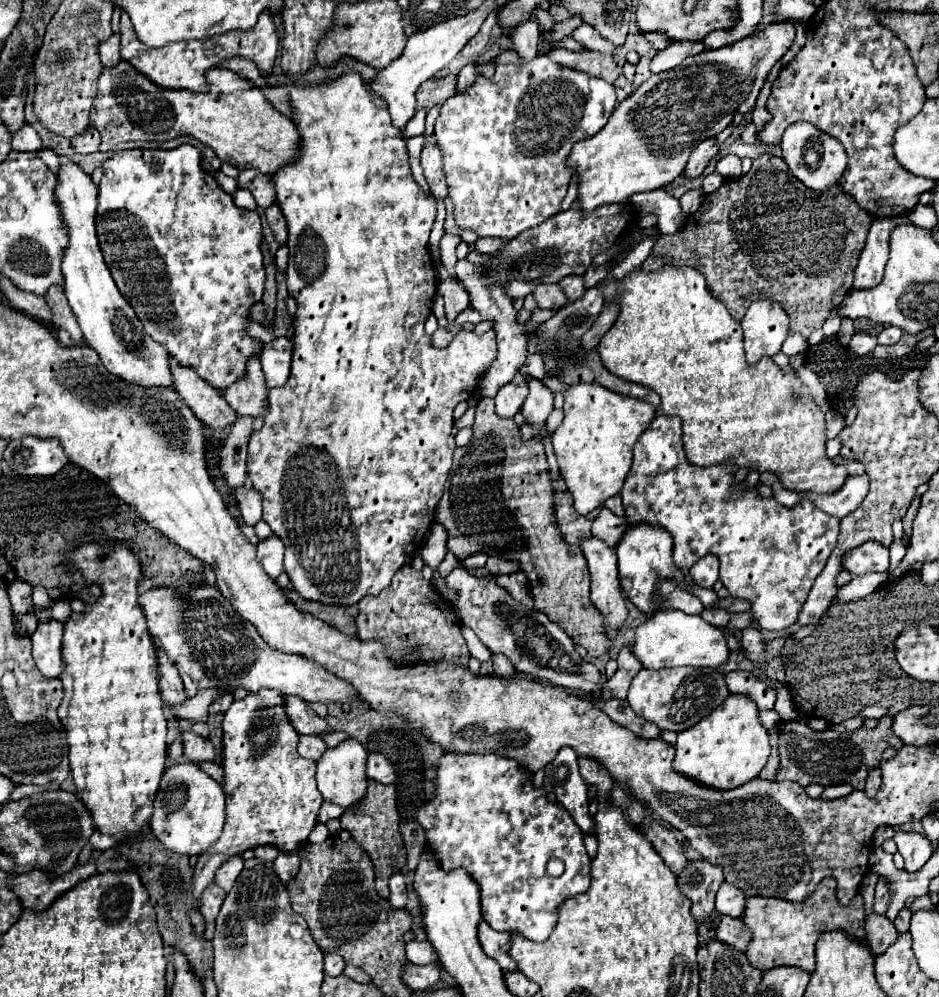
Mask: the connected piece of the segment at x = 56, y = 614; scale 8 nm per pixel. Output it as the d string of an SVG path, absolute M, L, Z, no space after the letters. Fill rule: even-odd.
M57 600L57 602L55 602L55 606L53 606L53 618L65 624L65 620L67 620L67 616L69 616L69 614L71 614L69 602L67 602L67 600Z

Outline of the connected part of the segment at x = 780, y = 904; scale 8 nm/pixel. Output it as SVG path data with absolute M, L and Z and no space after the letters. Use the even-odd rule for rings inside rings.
M823 878L819 888L799 904L781 898L747 898L747 914L743 916L743 922L753 932L753 940L745 952L749 962L761 972L777 966L797 966L811 974L815 970L815 944L823 932L845 930L847 936L863 942L867 918L865 900L863 896L855 896L851 904L841 906L835 896L835 884L833 878Z

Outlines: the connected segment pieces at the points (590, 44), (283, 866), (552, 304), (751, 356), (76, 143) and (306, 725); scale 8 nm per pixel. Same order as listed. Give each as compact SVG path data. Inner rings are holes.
M581 24L575 32L573 38L587 50L597 50L597 52L609 52L611 56L617 54L617 48L611 46L611 42L603 40L603 36L599 36L599 32L595 32L589 24Z
M281 852L273 862L273 868L281 878L281 882L289 882L299 872L299 864L301 864L299 852Z
M539 284L533 296L537 298L539 308L547 308L547 310L559 310L569 302L565 292L559 288L559 284Z
M757 300L747 308L741 328L745 336L743 342L747 364L757 364L759 358L781 352L789 332L789 316L783 312L781 304Z
M85 128L81 134L71 138L71 148L75 152L79 152L79 154L93 154L93 152L97 152L99 144L101 144L99 132L95 132L93 128Z
M287 696L287 714L291 716L291 722L295 726L295 730L299 734L309 734L309 736L319 736L319 734L327 734L331 732L331 726L319 718L305 700L297 698L297 696Z

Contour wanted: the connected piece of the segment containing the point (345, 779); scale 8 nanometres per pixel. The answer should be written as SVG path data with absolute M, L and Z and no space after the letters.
M347 738L337 748L329 748L317 762L317 788L321 796L331 804L341 806L343 810L355 808L367 794L365 760L367 760L367 750L353 738Z

